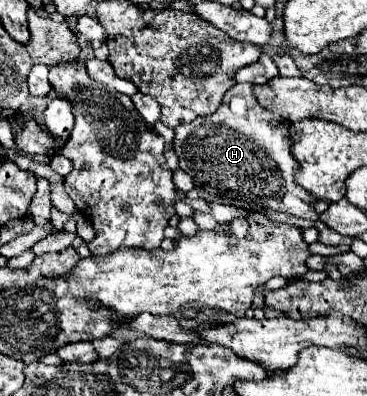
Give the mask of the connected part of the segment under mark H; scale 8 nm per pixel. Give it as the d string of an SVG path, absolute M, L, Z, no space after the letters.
M251 83L233 85L223 95L215 113L173 129L173 151L179 159L179 167L193 177L203 199L239 199L315 223L319 215L313 209L313 197L293 181L297 161L293 161L291 155L289 121L261 109L251 89Z

